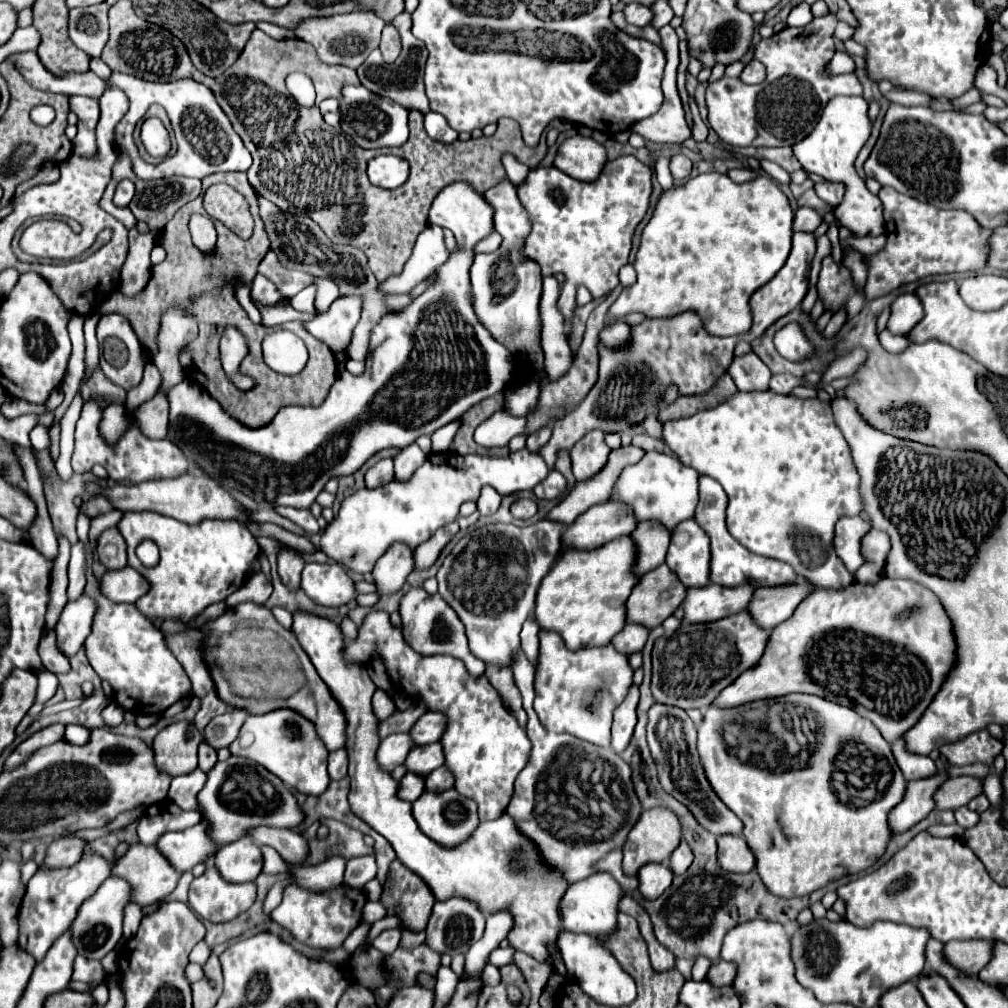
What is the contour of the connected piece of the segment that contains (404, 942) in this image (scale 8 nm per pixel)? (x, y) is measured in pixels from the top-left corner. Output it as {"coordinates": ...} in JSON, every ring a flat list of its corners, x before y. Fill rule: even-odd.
{"coordinates":[[403,929,403,939,401,939,401,947,417,947,425,941,425,931,411,931,411,929]]}

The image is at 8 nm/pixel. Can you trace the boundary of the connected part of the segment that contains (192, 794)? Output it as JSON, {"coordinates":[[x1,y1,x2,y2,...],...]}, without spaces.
{"coordinates":[[199,769,189,773,189,775,179,775,171,781,169,799,173,803,177,803,179,807,183,807,183,809,193,809,193,811,197,809,199,813,203,813,199,803,197,803,197,793,201,791,205,781,207,781,207,775]]}

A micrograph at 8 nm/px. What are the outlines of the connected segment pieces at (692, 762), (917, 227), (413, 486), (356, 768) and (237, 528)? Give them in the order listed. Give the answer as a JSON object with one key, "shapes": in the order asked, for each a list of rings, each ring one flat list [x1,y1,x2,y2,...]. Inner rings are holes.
{"shapes":[[[655,703,649,709,647,743,649,743,651,755,655,759,655,765,659,771,659,781,661,781,663,789,669,795,673,795,677,801,687,805,689,811,695,815,695,819,711,833,739,835,743,829,743,823,737,819,737,815,733,815,731,811,727,811,727,807,723,807,723,801,715,795,709,781,705,779,695,741,697,741,697,727,693,725,693,721,689,719,689,715,683,709,667,707,661,703]],[[881,187,879,197,885,207,887,245,879,253,863,257,869,273,865,285,865,295,869,301,929,275,985,269,989,257,989,237,993,231,981,227,973,215,967,215,967,211,937,209,929,203,907,197,893,187]],[[527,449,509,453,509,457,489,455,457,455,439,453,429,455,427,461,413,473,409,481,391,481,377,489,361,489,347,497,339,515,321,535,319,549,333,561,343,563,355,573,373,571,375,561,395,543,403,541,411,549,427,541,439,527,457,519,459,505,465,501,477,501,481,487,493,487,501,497,515,495,519,491,533,491,549,475,541,455]],[[299,609,293,613,291,631,297,635,297,641,309,655,319,677,329,687,331,695,335,697,347,719,345,749,349,755,349,805,353,813,391,843,391,847,397,853,397,859,401,859,401,863,409,867,413,873,423,877,439,901,449,899,453,895,467,897,473,899,485,915,513,905,515,927,509,933,511,945,535,957,537,961,549,961,551,955,545,945,555,943,557,933,561,931,559,901,567,889,567,883,555,871,547,871,533,843,527,837,519,835,509,815,481,823,467,841,451,849,429,839,417,827,411,813,411,803,405,803,397,797,399,781,393,779,391,773,383,771,377,763,375,753,381,741,377,733,379,719,371,709,371,697,377,687,369,679,367,669,361,663,351,663,345,659,345,635,341,633,339,625,331,619]],[[141,511,123,513,123,519,117,527,127,541,129,567,137,569,151,583,149,593,137,601,137,607,153,621,159,617,189,621,207,605,215,601,225,601,225,597,229,597,245,583,251,561,259,555,259,545,255,537,247,531,247,527,235,521,205,519,197,525,185,525,177,519,153,511],[145,539,151,539,159,547,161,559,155,567,145,567,135,555,137,545]]]}

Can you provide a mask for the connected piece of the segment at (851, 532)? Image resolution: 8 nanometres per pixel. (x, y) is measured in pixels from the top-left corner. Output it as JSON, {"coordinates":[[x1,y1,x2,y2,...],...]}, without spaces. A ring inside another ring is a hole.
{"coordinates":[[841,517,835,525,835,553,851,575,865,563,861,554,861,539,871,528,871,523,857,517]]}

